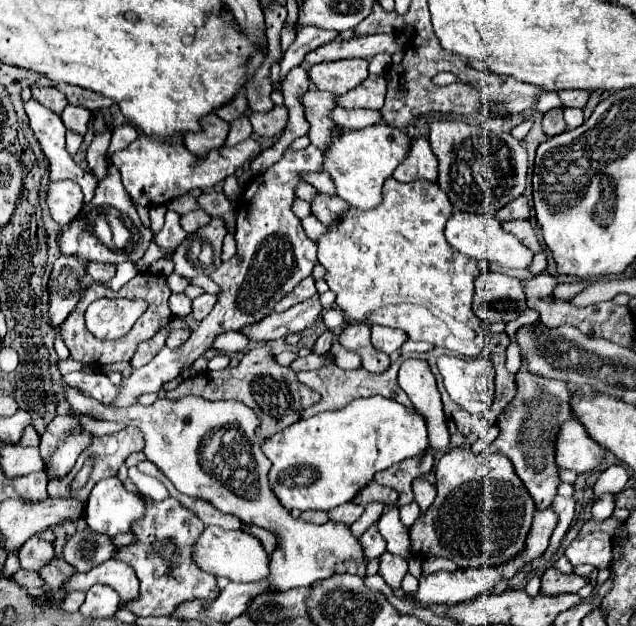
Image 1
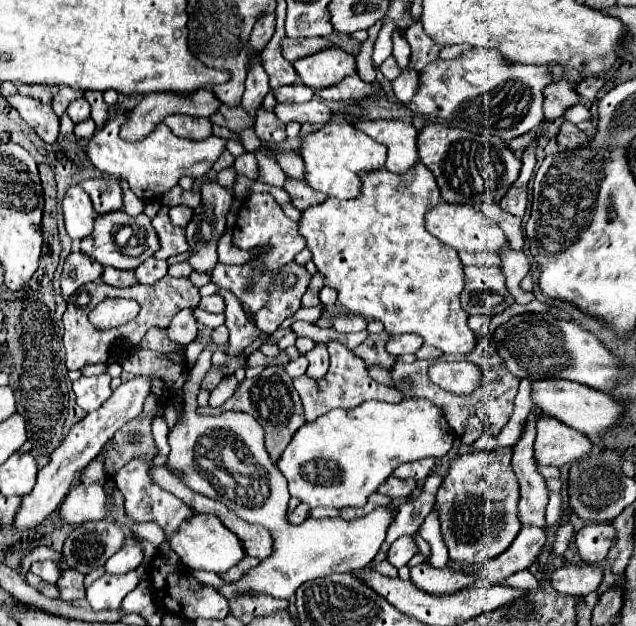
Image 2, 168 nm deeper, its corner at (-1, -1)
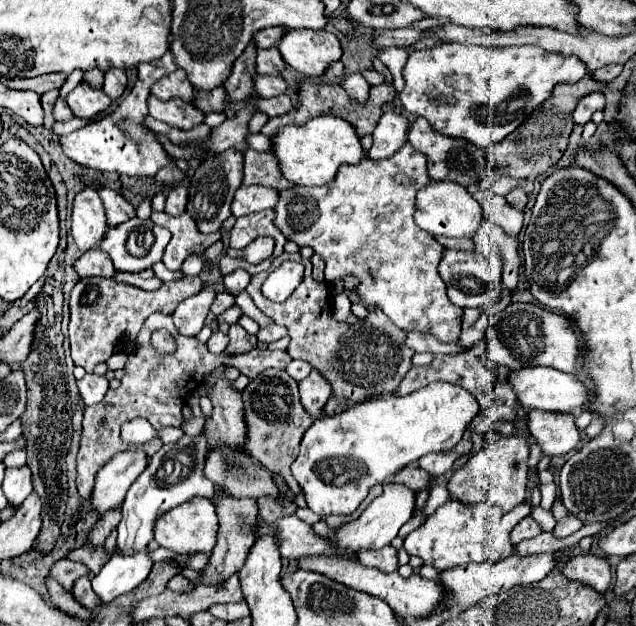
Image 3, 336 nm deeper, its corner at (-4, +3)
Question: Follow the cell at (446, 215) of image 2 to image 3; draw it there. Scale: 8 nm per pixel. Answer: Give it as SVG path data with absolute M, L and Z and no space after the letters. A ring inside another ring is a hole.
M434 181L422 187L416 193L416 225L430 235L446 235L446 237L472 237L472 231L482 223L484 215L480 215L480 203L466 191L466 187L454 181Z

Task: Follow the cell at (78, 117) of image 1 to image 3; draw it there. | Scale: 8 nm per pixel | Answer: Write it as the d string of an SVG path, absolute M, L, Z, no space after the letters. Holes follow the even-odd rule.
M82 81L74 91L68 93L66 103L76 117L94 117L104 113L112 105L112 99L102 89L94 89Z

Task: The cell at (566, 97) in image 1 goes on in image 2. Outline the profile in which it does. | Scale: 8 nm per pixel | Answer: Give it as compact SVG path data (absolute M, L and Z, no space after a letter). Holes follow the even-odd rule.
M589 77L589 79L583 79L577 87L575 87L575 91L577 91L577 95L585 101L585 103L589 103L589 101L593 101L595 97L597 97L597 93L599 93L599 89L605 85L605 81L601 79L601 77Z

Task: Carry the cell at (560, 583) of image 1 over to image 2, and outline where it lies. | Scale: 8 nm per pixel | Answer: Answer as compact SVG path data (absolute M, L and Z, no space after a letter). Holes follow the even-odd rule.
M563 565L551 573L551 587L563 595L587 595L595 591L601 583L601 569L599 567L575 567Z

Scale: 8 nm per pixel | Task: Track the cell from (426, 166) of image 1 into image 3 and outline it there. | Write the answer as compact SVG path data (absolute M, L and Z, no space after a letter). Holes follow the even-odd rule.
M384 113L372 133L372 159L386 159L388 155L394 155L406 141L406 133L408 119L404 115Z

